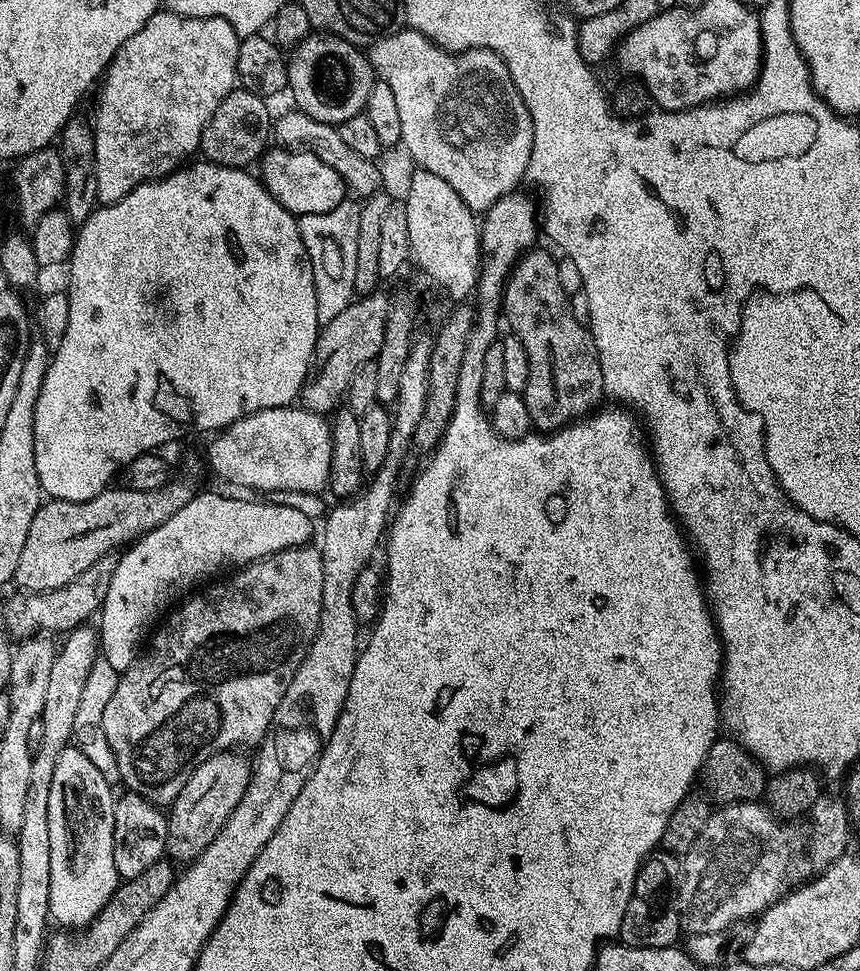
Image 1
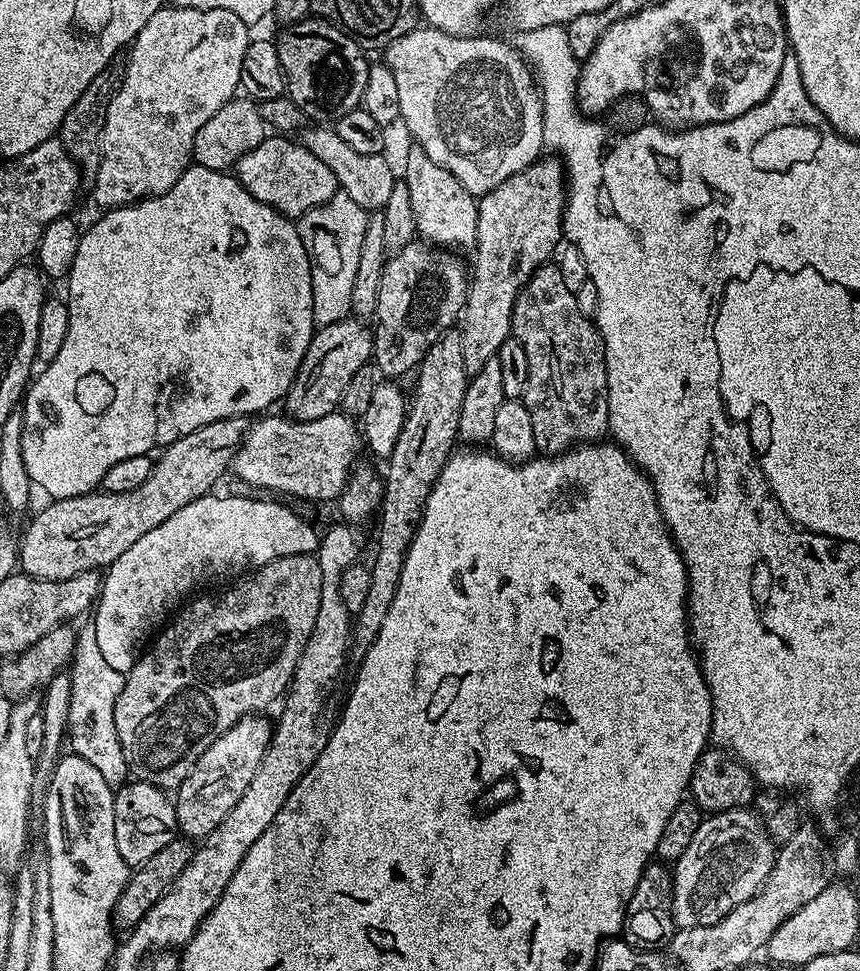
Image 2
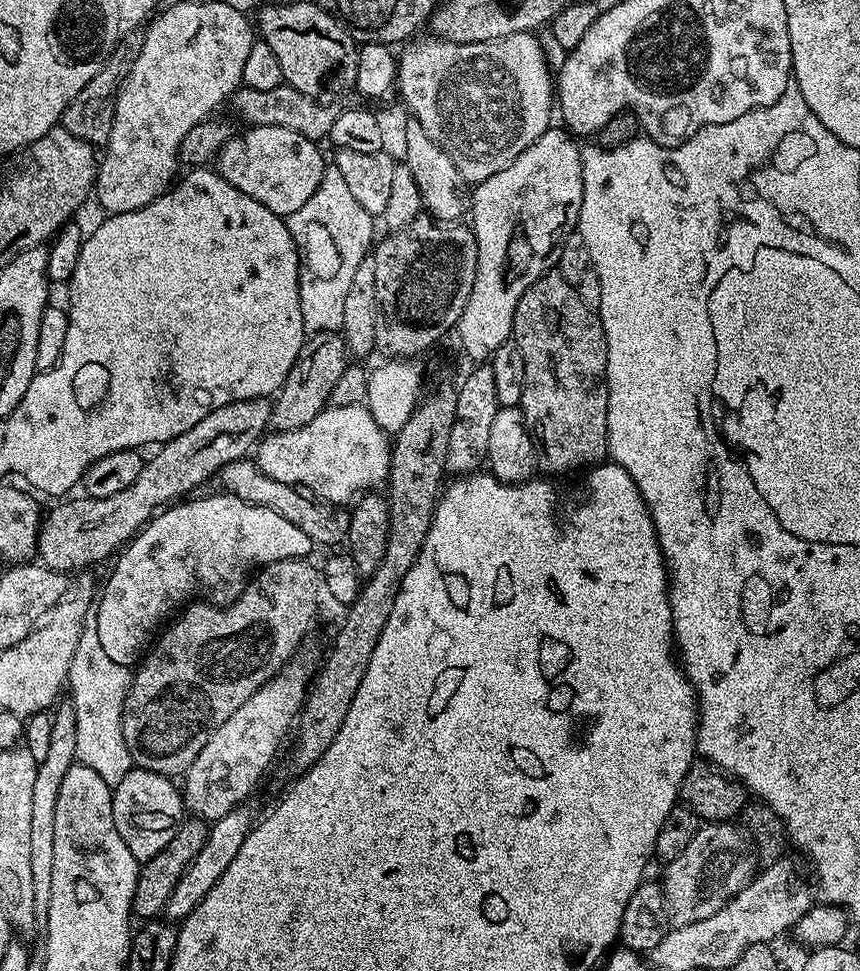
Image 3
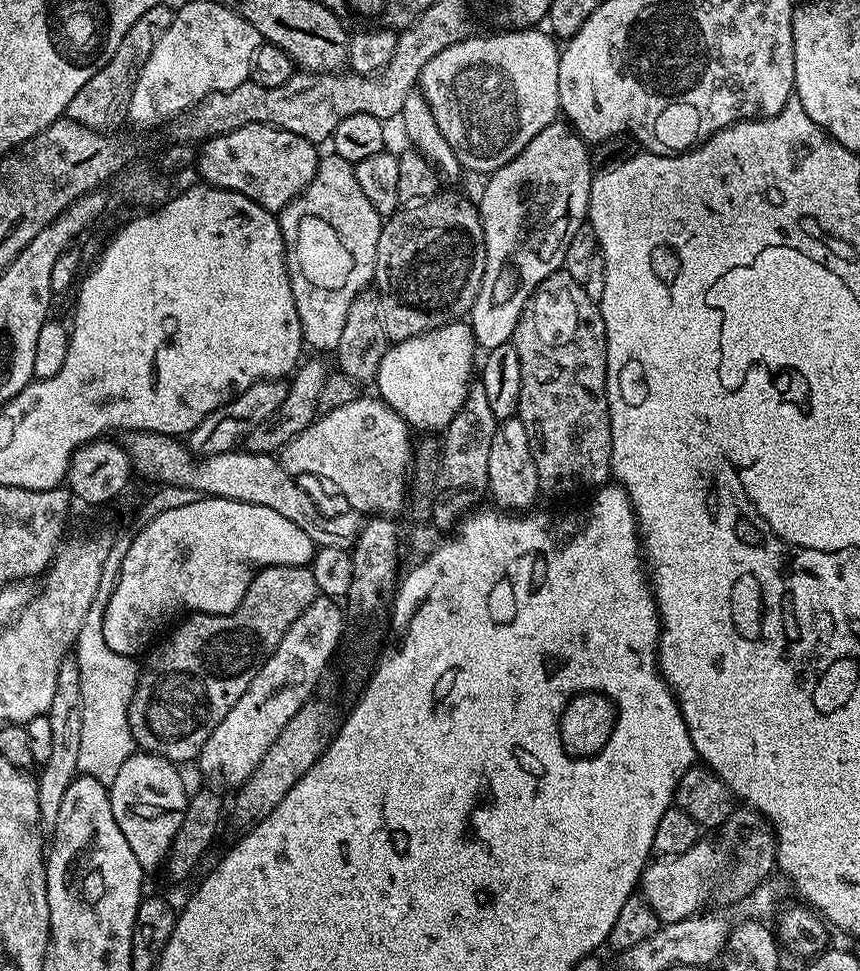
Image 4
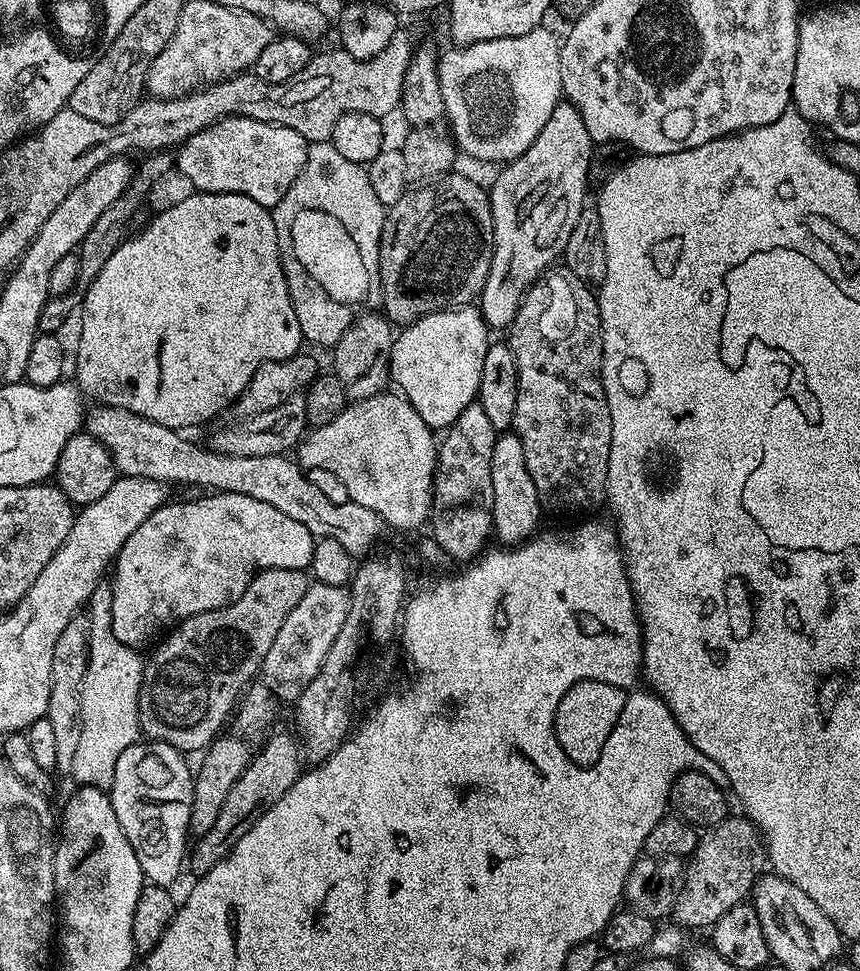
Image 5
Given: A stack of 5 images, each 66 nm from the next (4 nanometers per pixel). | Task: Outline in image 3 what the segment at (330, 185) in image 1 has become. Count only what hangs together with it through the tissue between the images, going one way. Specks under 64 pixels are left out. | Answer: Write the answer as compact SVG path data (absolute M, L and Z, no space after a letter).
M252 126L244 131L248 132L241 136L233 135L222 146L214 159L215 171L219 172L222 178L226 178L230 186L242 190L242 194L250 194L254 202L262 202L262 206L266 206L274 214L286 218L294 214L294 210L302 210L302 205L313 197L326 175L324 156L320 153L321 145L294 130L286 130L286 126Z

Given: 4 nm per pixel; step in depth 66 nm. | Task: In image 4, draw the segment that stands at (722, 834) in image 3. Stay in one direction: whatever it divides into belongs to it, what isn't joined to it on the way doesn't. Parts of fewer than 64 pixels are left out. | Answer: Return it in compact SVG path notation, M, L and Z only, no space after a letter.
M701 838L686 850L686 854L653 859L640 875L638 888L661 922L678 922L697 915L703 909L700 907L704 904L704 895L711 890L723 864L723 854L707 838Z

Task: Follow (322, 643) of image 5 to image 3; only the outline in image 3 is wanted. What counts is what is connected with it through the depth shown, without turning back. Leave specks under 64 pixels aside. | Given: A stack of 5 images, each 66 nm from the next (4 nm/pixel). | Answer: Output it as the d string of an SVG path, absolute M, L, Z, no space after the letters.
M293 658L280 667L278 674L269 678L257 692L250 694L250 698L246 698L246 702L242 702L242 706L238 706L238 710L234 710L234 714L230 714L226 722L222 722L222 726L211 729L206 746L198 750L198 758L194 758L194 762L182 777L184 807L193 817L205 822L215 822L245 803L244 799L255 790L256 783L264 776L264 771L271 766L288 727L290 732L297 723L313 680L314 666L312 670L311 662Z

